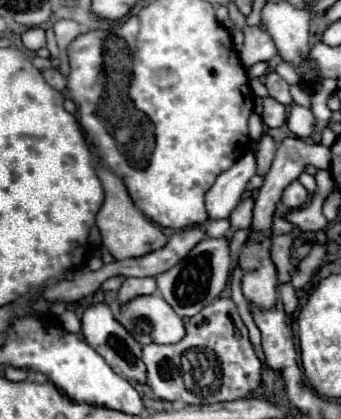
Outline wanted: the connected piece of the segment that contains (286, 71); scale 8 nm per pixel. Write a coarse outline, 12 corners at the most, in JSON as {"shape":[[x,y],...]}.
{"shape":[[287,62],[277,64],[275,72],[289,84],[299,84],[297,70]]}

